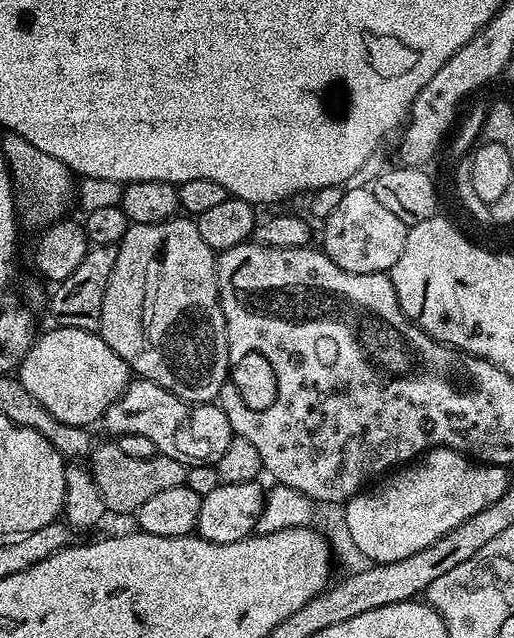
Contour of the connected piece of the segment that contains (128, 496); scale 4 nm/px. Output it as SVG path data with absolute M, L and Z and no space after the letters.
M118 444L99 445L91 453L89 472L95 481L97 491L103 500L103 508L108 514L131 513L138 514L141 503L147 502L152 495L160 491L169 491L169 487L184 484L187 479L188 466L177 459L169 459L156 455L149 459L133 459L133 455L125 455Z

